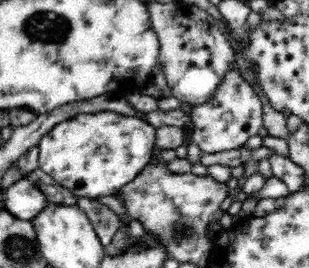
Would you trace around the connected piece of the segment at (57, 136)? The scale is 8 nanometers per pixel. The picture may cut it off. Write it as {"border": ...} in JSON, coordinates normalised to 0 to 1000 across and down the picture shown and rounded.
{"border":[[[314,418],[314,425],[249,425],[243,440],[184,463],[162,493],[133,511],[123,541],[126,627],[172,660],[197,698],[223,705],[246,735],[301,746],[324,731],[362,731],[411,687],[434,679],[476,623],[505,560],[505,481],[447,433],[392,433],[372,418]]]}

